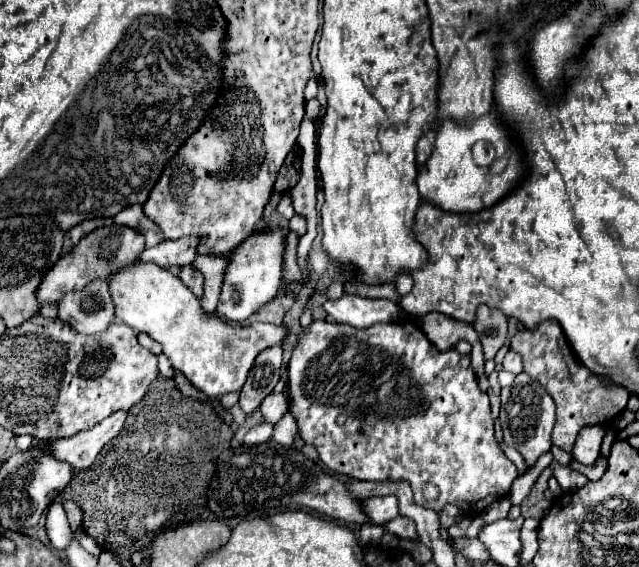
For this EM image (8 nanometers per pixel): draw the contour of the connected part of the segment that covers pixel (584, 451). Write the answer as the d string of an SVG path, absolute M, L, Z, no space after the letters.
M602 425L582 429L582 433L578 433L578 441L574 445L572 457L584 465L594 465L596 459L600 457L600 445L604 437L606 437L606 429Z

